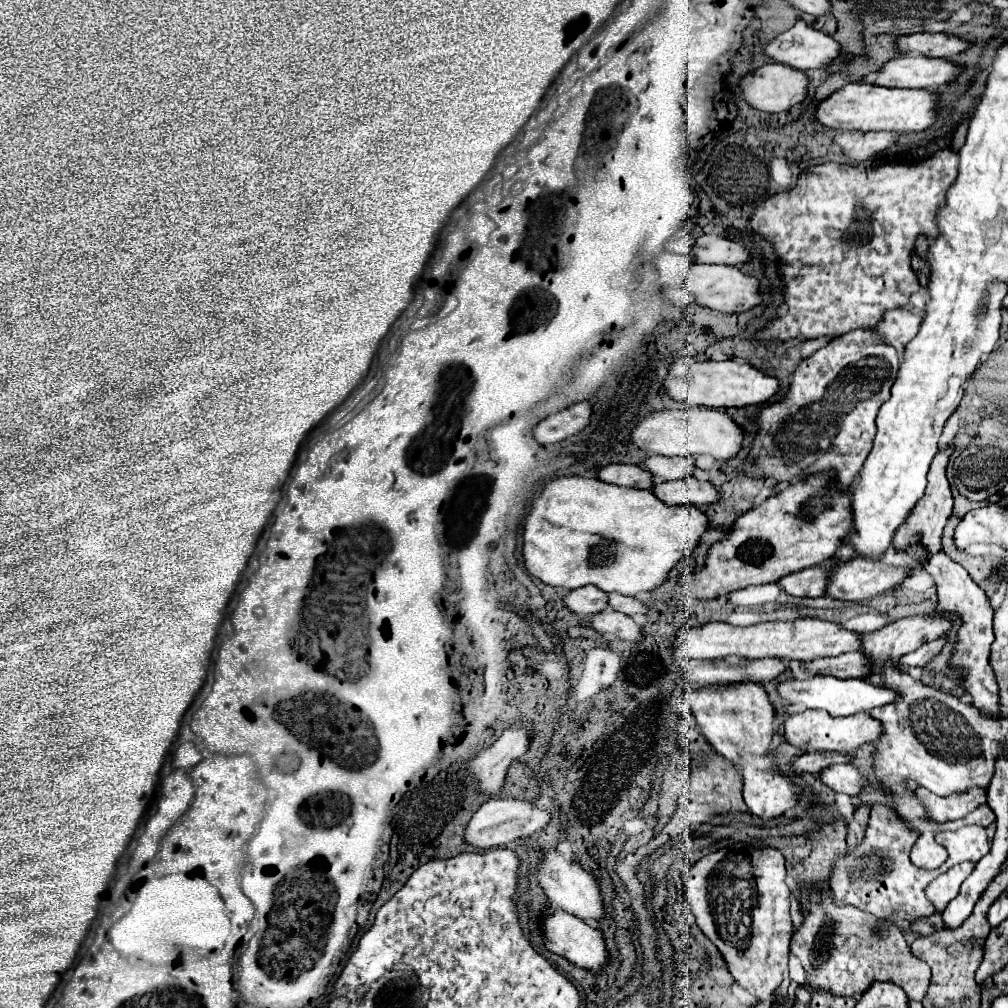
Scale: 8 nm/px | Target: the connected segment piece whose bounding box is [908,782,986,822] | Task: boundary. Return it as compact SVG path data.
M914 782L908 784L912 790L916 790L918 798L922 800L922 804L926 806L928 814L936 820L936 822L946 822L946 820L954 820L954 818L964 818L968 812L972 812L974 808L978 808L980 804L986 802L986 792L982 788L972 788L964 794L954 794L948 798L940 798L932 792L928 792L926 788L916 786Z

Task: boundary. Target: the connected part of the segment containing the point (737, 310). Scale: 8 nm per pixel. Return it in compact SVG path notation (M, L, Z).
M692 264L688 268L688 278L684 282L684 288L688 292L694 292L696 300L704 308L712 308L726 314L744 314L764 302L758 278L744 274L738 266L728 266L728 264Z

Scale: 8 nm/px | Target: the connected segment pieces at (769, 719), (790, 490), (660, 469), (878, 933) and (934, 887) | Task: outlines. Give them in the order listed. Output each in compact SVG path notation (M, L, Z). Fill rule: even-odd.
M744 682L744 684L734 684L734 688L688 690L684 694L684 700L692 710L692 714L696 716L696 722L708 744L720 756L724 756L736 768L740 768L744 780L744 790L742 790L744 802L754 816L762 820L782 818L786 810L792 810L798 804L804 786L798 784L790 774L782 774L778 770L774 748L770 746L776 734L774 726L776 710L770 704L768 694L758 684Z
M808 476L808 480L790 484L786 490L766 498L760 506L742 514L728 536L710 548L706 562L696 576L682 576L678 602L704 602L738 588L776 582L782 576L824 564L834 558L846 536L854 530L850 490L844 496L836 496L836 500L832 500L832 508L826 508L820 512L820 516L808 516L808 512L804 512L804 504L808 504L816 492L824 492L824 488L828 488L826 482L828 476Z
M648 456L644 462L644 468L650 470L656 478L656 482L670 482L670 480L680 480L680 478L690 478L696 472L696 462L694 458L684 458L684 456Z
M828 884L804 886L802 916L804 924L792 938L792 952L802 960L808 974L808 986L826 988L838 996L861 995L871 982L892 982L908 994L910 1000L922 1000L928 992L930 968L910 954L910 948L898 926L882 922L854 906L836 904L828 894Z
M964 862L958 864L956 868L950 868L946 874L940 874L930 882L930 886L926 888L926 896L936 906L938 912L942 912L948 906L948 902L958 896L962 882L972 872L972 868L974 868L972 862Z

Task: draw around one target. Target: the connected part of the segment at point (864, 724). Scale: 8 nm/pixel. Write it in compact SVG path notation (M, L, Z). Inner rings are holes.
M806 710L806 712L794 714L786 720L784 736L792 746L798 746L808 752L824 752L824 750L852 752L856 748L862 748L864 744L876 742L880 738L880 732L882 732L882 724L880 724L880 720L874 720L870 716L870 712L860 712L854 716L846 716L846 718L832 718L832 716L828 716L828 712Z

